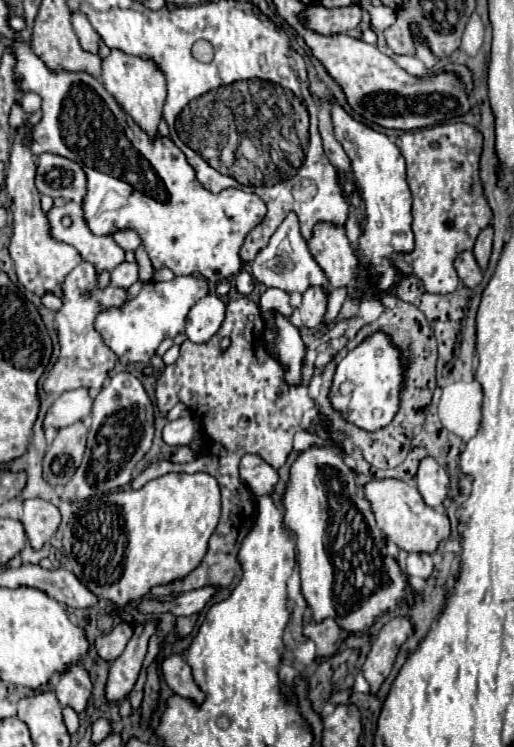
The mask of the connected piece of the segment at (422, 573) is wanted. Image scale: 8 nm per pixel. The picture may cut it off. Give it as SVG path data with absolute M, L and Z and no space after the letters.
M412 552L408 554L406 558L408 566L406 566L406 572L410 576L420 576L420 578L428 578L432 574L432 568L434 568L434 562L432 562L432 554L426 554L426 552Z

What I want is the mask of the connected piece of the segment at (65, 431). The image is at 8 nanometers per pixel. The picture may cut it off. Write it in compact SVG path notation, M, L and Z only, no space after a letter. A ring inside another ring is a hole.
M80 420L72 426L60 428L56 440L44 456L44 480L52 486L64 486L82 462L86 448L88 426Z

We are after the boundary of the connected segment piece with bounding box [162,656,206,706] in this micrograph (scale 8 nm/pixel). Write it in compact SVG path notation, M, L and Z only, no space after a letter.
M170 656L162 662L162 674L168 686L174 690L174 694L192 700L196 706L200 706L206 700L206 694L198 688L198 684L192 678L190 666L182 656Z

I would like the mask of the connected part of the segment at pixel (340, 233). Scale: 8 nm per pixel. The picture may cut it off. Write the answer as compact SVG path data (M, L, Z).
M318 224L312 240L308 240L310 254L324 270L332 288L344 288L354 276L358 257L346 238L346 228L332 228L332 224Z

